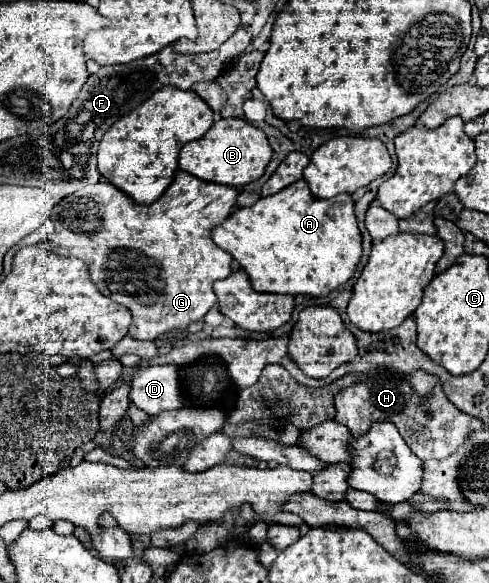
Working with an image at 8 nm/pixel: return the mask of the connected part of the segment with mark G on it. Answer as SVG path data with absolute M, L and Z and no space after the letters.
M182 169L176 173L164 195L152 205L138 205L120 189L100 181L86 185L82 191L62 199L52 209L50 219L54 221L54 233L44 239L42 245L52 253L82 259L88 265L90 277L98 291L130 309L132 325L128 333L134 339L154 341L166 331L186 329L190 323L200 321L216 305L212 283L232 273L232 257L214 245L210 231L232 213L236 197L238 191L234 187L200 181Z

